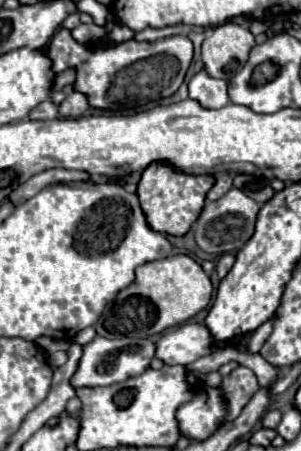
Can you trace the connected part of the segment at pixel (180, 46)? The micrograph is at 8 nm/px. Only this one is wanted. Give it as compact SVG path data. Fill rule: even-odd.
M58 29L48 43L48 55L52 71L62 73L66 69L76 71L74 91L86 95L88 105L100 111L128 111L154 103L164 97L172 97L184 81L188 65L192 61L192 41L186 35L172 35L158 41L126 41L114 47L102 47L98 43L78 43L70 29Z

